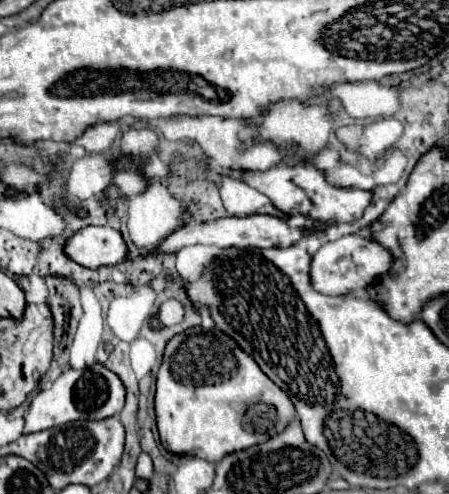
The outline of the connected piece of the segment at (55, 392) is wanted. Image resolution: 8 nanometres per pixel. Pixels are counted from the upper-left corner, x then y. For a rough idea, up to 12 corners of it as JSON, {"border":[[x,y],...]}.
{"border":[[100,363],[64,371],[42,389],[24,433],[106,419],[126,389]]}

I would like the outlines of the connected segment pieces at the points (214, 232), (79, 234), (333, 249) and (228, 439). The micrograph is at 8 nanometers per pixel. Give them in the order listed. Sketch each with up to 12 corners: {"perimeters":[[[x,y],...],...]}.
{"perimeters":[[[272,215],[186,221],[160,245],[288,247],[298,229]],[[84,227],[66,239],[74,263],[100,269],[128,259],[116,229]],[[364,235],[324,243],[312,285],[324,295],[366,291],[392,253]],[[200,327],[166,345],[160,441],[218,463],[296,409]]]}

